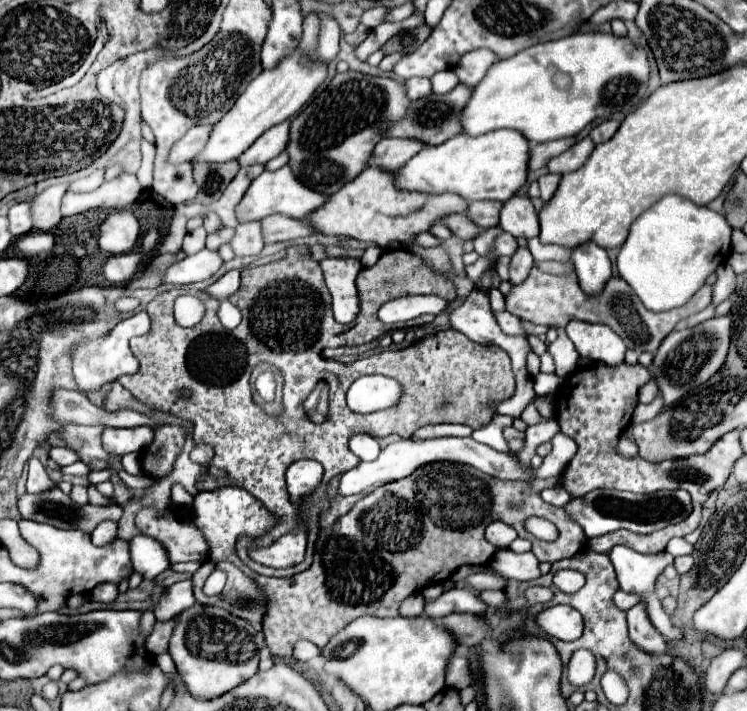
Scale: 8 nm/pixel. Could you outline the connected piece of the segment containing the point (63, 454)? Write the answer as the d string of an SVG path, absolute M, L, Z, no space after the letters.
M53 446L49 456L59 464L59 466L67 466L67 464L73 464L73 462L79 462L79 454L73 450L73 448L67 448L67 446Z

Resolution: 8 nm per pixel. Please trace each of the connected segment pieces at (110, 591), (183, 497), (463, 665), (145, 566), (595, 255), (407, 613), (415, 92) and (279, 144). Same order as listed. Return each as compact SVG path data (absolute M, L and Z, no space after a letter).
M103 582L99 586L93 588L93 592L89 592L89 598L95 602L113 602L117 598L119 590L113 582Z
M175 484L172 487L172 500L180 505L191 506L193 503L193 496L186 491L180 484Z
M453 654L447 664L447 674L445 674L445 684L451 688L467 688L471 684L471 672L469 672L469 660L463 656Z
M139 534L129 540L129 550L131 550L133 568L141 572L143 578L151 580L151 576L157 576L163 570L167 570L169 560L163 546L157 540Z
M587 242L571 252L571 260L575 264L581 290L589 296L599 296L611 278L611 262L607 252L595 242Z
M411 594L409 598L405 598L405 600L401 602L399 614L405 616L405 618L415 618L415 616L423 614L423 606L425 606L423 596L421 596L421 594Z
M409 78L405 82L405 94L411 98L411 100L417 100L417 98L423 98L425 94L431 92L431 82L429 78Z
M289 120L281 122L273 128L269 128L265 134L261 134L239 158L239 166L253 166L253 164L265 164L277 154L285 150L285 142L289 140Z

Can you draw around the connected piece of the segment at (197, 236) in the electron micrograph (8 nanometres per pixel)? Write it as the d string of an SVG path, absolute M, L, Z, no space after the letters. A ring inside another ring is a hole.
M201 231L193 232L191 233L191 239L183 240L182 250L187 255L196 254L198 251L205 248L207 233L204 231L204 239L202 239L203 238L202 234L203 233Z

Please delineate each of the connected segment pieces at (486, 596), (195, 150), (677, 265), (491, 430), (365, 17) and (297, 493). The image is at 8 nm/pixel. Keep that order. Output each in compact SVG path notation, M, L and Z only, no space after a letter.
M483 590L481 600L487 602L489 606L493 606L493 610L497 610L505 602L505 594L503 594L503 590Z
M195 126L191 128L179 142L173 144L173 148L169 150L169 162L173 164L181 164L181 162L189 162L193 160L205 146L207 138L209 138L209 130L211 126Z
M667 194L631 224L629 236L617 256L617 270L619 276L633 288L633 292L649 310L663 312L669 308L683 306L705 284L705 280L729 258L729 252L731 252L731 226L721 214L705 206L697 206L677 194Z
M494 416L489 426L479 428L479 430L473 432L473 438L475 438L477 442L483 442L483 444L497 451L508 452L509 445L504 438L503 428L505 428L505 426L511 426L513 420L515 420L513 416Z
M371 8L369 12L363 13L360 23L367 26L369 29L373 29L385 22L385 12L387 12L387 8Z
M297 460L287 468L287 490L291 500L299 504L299 500L309 494L323 476L323 468L315 460Z

